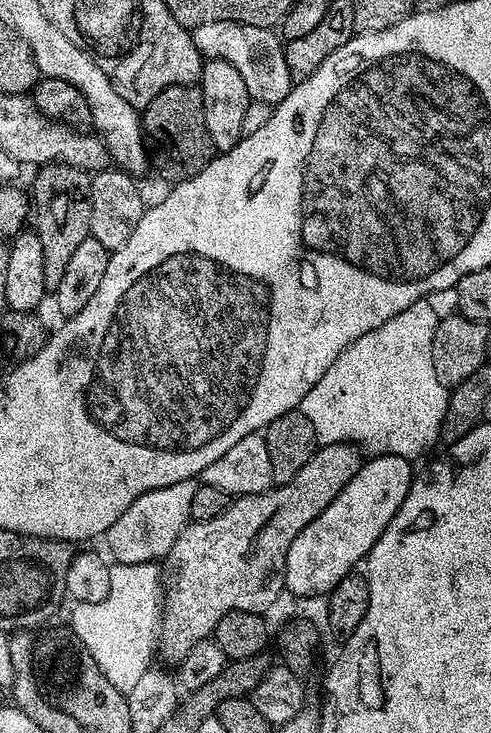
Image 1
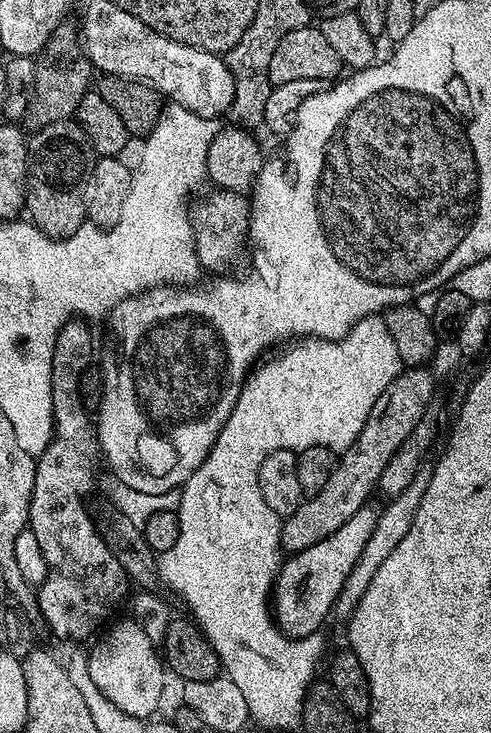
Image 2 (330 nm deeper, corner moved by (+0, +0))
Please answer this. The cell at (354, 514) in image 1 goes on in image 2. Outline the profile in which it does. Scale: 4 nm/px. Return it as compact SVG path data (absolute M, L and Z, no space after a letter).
M362 507L350 522L334 530L330 538L322 538L322 542L314 542L306 550L291 553L281 563L274 585L274 619L284 635L299 638L321 631L324 619L333 615L339 592L354 570L354 562L362 558L362 550L366 550L366 542L370 542L379 517L375 507Z

